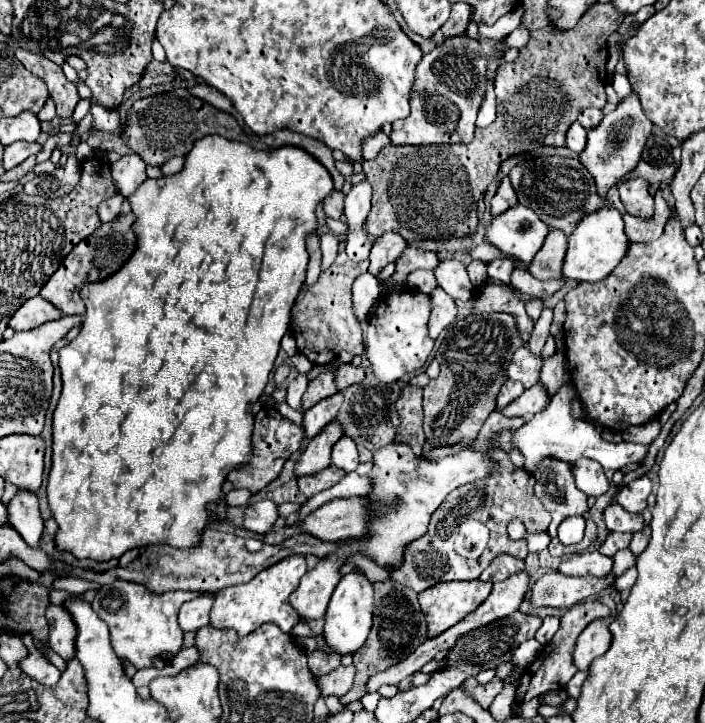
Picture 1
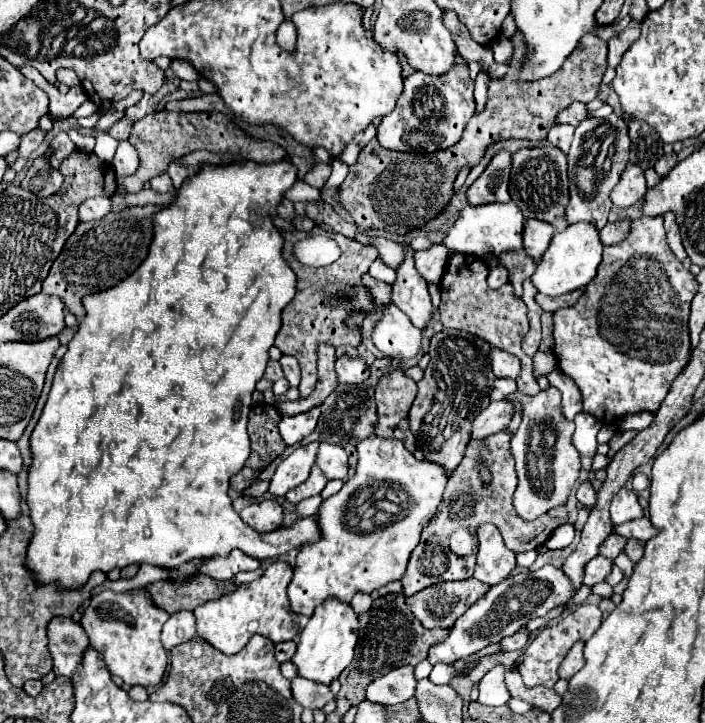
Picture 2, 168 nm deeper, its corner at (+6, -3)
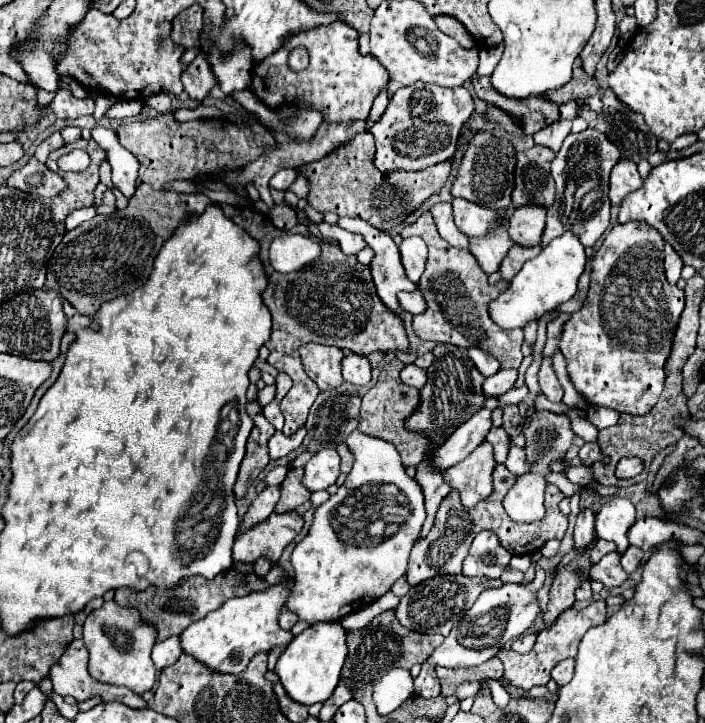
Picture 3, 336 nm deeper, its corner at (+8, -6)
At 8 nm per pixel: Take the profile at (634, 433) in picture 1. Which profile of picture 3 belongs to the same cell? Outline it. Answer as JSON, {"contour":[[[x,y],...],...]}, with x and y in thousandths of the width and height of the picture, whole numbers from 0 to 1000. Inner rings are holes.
{"contour":[[[830,613],[821,624],[821,632],[827,635],[827,643],[841,643],[847,638],[857,640],[864,639],[864,633],[858,632],[852,624],[850,624],[850,615],[847,613]]]}

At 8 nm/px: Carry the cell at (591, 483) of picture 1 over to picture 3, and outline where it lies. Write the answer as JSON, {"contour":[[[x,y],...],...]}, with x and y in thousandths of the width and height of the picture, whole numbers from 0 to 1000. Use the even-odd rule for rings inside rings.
{"contour":[[[827,704],[818,712],[818,726],[816,726],[816,759],[827,759],[841,748],[844,732],[841,732],[844,710],[838,704]]]}

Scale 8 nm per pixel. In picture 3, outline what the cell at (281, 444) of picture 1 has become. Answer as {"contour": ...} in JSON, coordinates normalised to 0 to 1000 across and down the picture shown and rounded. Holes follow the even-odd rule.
{"contour":[[[362,555],[362,557],[353,557],[350,560],[350,571],[353,577],[359,580],[362,591],[353,602],[353,610],[350,610],[350,629],[342,640],[342,649],[339,649],[339,660],[336,660],[336,668],[333,668],[333,687],[345,687],[353,676],[353,671],[365,663],[365,657],[382,643],[384,632],[382,632],[382,607],[387,604],[390,593],[387,588],[382,588],[382,582],[376,582],[376,574],[373,574],[373,563]]]}

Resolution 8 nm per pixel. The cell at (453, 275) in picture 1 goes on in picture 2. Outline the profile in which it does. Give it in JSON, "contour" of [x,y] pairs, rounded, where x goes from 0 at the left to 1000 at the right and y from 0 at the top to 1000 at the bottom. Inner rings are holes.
{"contour":[[[611,340],[606,346],[591,346],[586,357],[597,385],[620,393],[623,385],[628,382],[628,368],[634,368],[634,351],[640,351],[634,340]]]}

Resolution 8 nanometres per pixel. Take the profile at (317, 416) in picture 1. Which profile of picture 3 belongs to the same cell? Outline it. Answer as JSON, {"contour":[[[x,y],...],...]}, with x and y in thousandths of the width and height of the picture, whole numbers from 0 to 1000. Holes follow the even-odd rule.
{"contour":[[[427,591],[416,602],[404,602],[401,596],[390,596],[390,602],[382,610],[382,629],[384,629],[384,635],[399,635],[399,632],[410,629],[413,624],[418,624],[427,615],[433,599],[435,599],[433,591]]]}

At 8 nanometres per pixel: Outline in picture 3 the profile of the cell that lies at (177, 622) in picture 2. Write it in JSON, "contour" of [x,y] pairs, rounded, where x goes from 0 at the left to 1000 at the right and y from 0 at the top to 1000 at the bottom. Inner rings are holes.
{"contour":[[[237,881],[234,887],[226,887],[217,895],[214,911],[217,911],[217,917],[220,917],[223,925],[231,925],[231,923],[245,920],[245,914],[251,914],[257,903],[260,903],[260,898],[257,898],[254,881]]]}

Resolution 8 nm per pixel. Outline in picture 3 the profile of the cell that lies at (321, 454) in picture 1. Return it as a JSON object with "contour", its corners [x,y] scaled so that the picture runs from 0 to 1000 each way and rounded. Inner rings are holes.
{"contour":[[[399,671],[376,674],[376,676],[365,685],[365,690],[356,696],[359,701],[350,707],[350,712],[348,712],[348,718],[342,721],[342,729],[339,729],[339,732],[353,732],[353,729],[359,729],[362,723],[376,721],[376,718],[387,710],[396,687],[399,687]]]}

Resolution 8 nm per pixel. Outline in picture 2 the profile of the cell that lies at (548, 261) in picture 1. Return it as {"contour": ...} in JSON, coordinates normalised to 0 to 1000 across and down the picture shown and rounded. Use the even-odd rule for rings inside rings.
{"contour":[[[759,302],[745,304],[745,310],[742,310],[742,343],[753,357],[765,360],[770,354],[770,346],[776,346],[782,329],[784,329],[784,313],[779,313],[776,307],[765,307]]]}

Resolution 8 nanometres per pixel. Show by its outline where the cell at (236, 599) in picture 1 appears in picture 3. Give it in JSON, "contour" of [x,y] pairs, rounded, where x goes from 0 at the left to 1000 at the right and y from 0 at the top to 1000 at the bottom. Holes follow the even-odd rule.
{"contour":[[[410,806],[384,809],[376,817],[353,820],[348,826],[330,826],[319,831],[308,845],[277,859],[257,876],[257,895],[262,903],[288,914],[296,925],[311,931],[342,931],[356,909],[367,900],[384,900],[393,892],[407,892],[416,878],[393,864],[393,853],[410,826]]]}

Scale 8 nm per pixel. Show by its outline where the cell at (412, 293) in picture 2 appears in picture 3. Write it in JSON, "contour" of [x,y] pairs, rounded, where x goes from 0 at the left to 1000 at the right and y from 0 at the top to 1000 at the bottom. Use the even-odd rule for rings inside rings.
{"contour":[[[484,300],[484,303],[481,303],[481,314],[492,317],[492,320],[498,320],[498,322],[515,325],[518,333],[521,333],[521,339],[532,347],[532,358],[529,358],[529,364],[526,364],[526,380],[529,380],[529,391],[532,391],[535,408],[538,408],[538,414],[543,416],[543,422],[546,422],[555,433],[569,436],[569,433],[572,433],[572,425],[569,425],[566,414],[563,414],[563,405],[566,405],[566,402],[589,402],[591,394],[589,394],[586,389],[580,389],[580,383],[574,383],[574,369],[569,367],[569,355],[566,355],[569,350],[566,350],[566,344],[563,344],[560,333],[557,333],[552,325],[546,325],[543,320],[538,320],[538,317],[532,317],[529,311],[518,308],[515,303]]]}

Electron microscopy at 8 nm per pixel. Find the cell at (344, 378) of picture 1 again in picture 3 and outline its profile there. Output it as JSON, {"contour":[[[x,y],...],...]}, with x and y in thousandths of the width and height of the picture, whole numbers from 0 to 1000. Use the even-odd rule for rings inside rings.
{"contour":[[[504,488],[495,494],[487,494],[484,516],[487,516],[487,524],[501,533],[521,533],[526,527],[526,505],[521,494],[512,494]]]}

